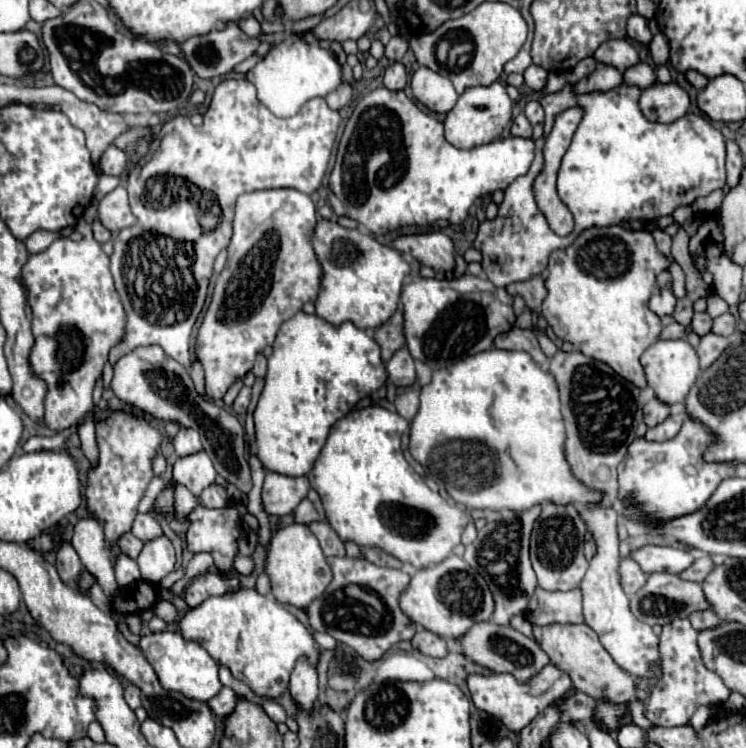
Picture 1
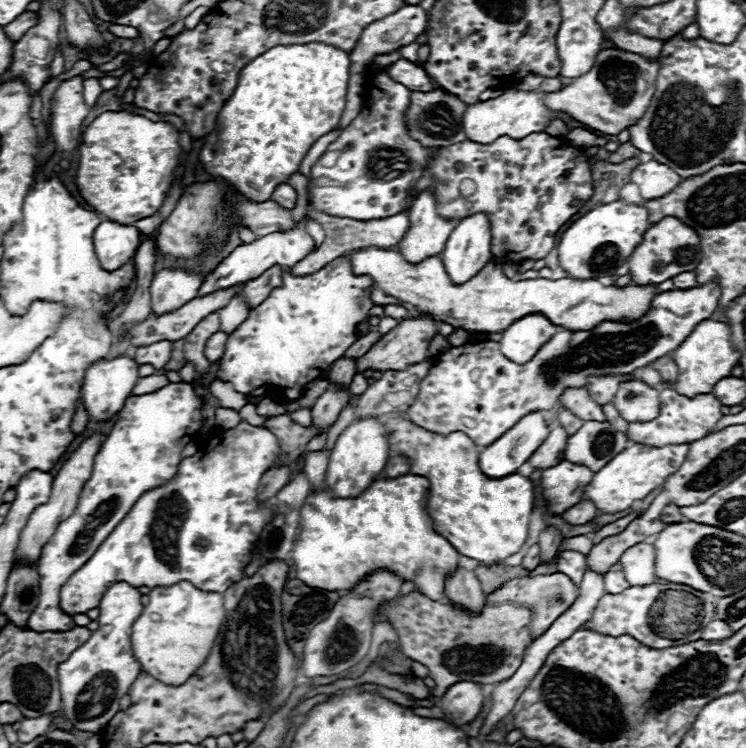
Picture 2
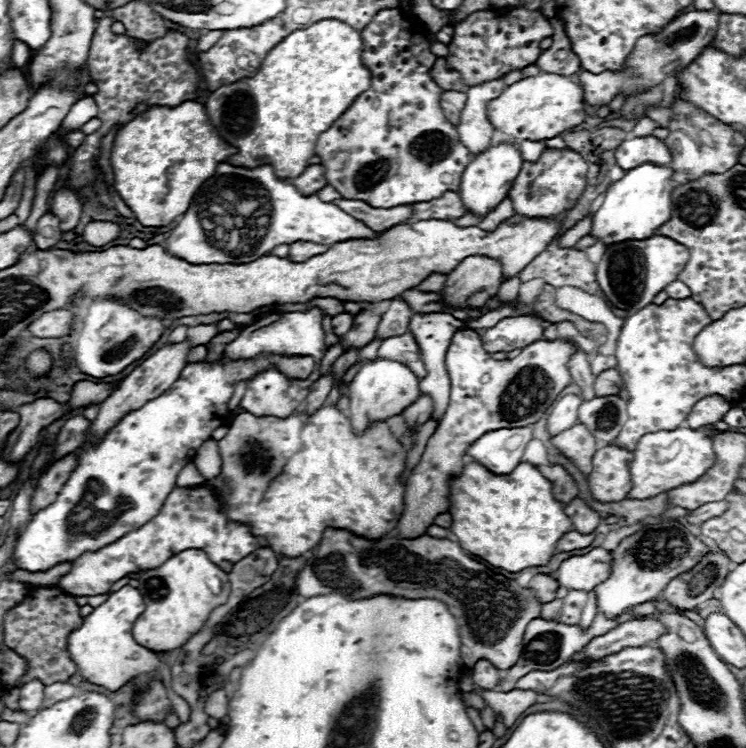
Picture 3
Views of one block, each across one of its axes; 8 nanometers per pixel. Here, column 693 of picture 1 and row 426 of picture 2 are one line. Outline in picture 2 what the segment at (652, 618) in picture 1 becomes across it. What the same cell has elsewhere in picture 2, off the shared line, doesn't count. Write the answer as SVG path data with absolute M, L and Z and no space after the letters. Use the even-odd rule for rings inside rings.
M588 420L576 434L568 438L564 458L572 460L574 464L588 464L592 472L598 472L616 456L628 448L628 438L614 430L610 422L594 422Z

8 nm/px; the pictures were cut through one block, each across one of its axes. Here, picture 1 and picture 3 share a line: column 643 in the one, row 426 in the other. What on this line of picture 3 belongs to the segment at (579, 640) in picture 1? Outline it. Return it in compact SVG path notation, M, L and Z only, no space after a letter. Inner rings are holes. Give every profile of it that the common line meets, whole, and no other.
M706 396L700 402L696 402L692 412L686 416L686 426L700 428L716 420L722 420L730 408L730 402L726 402L722 396Z

